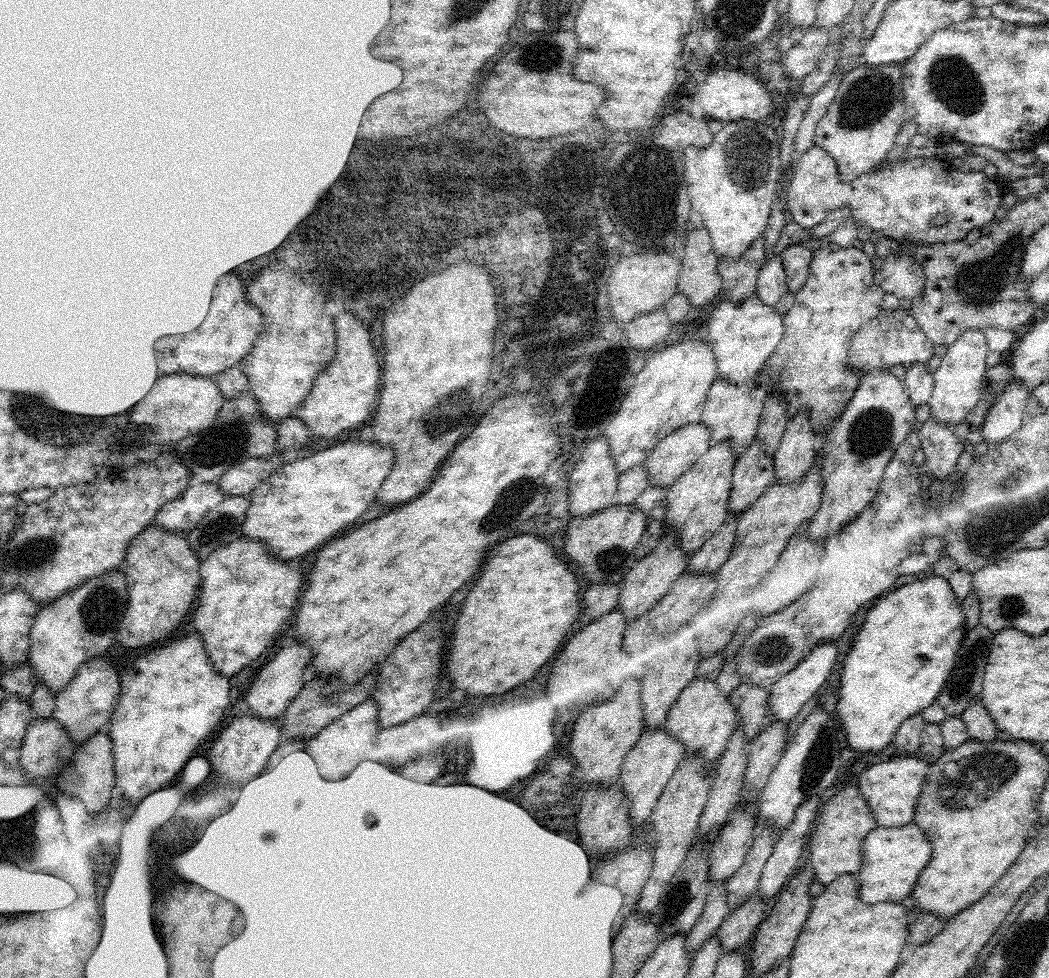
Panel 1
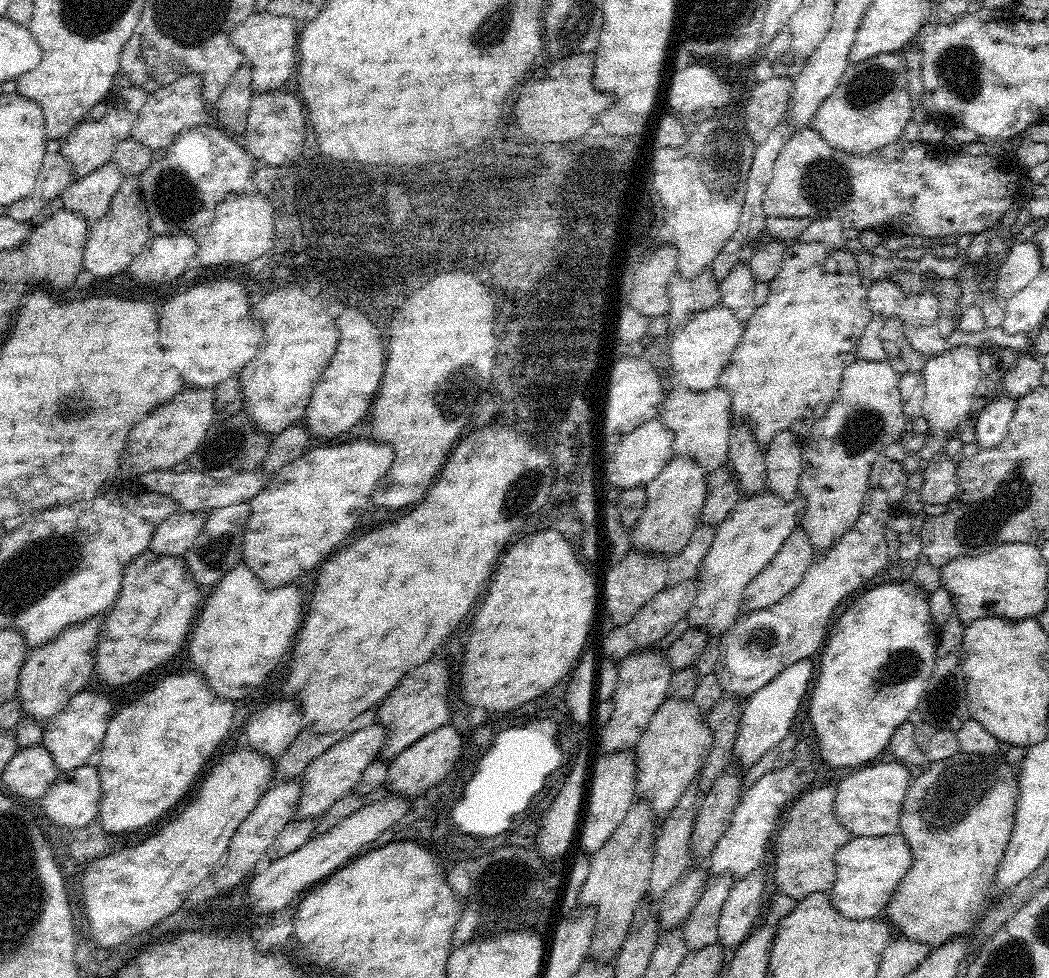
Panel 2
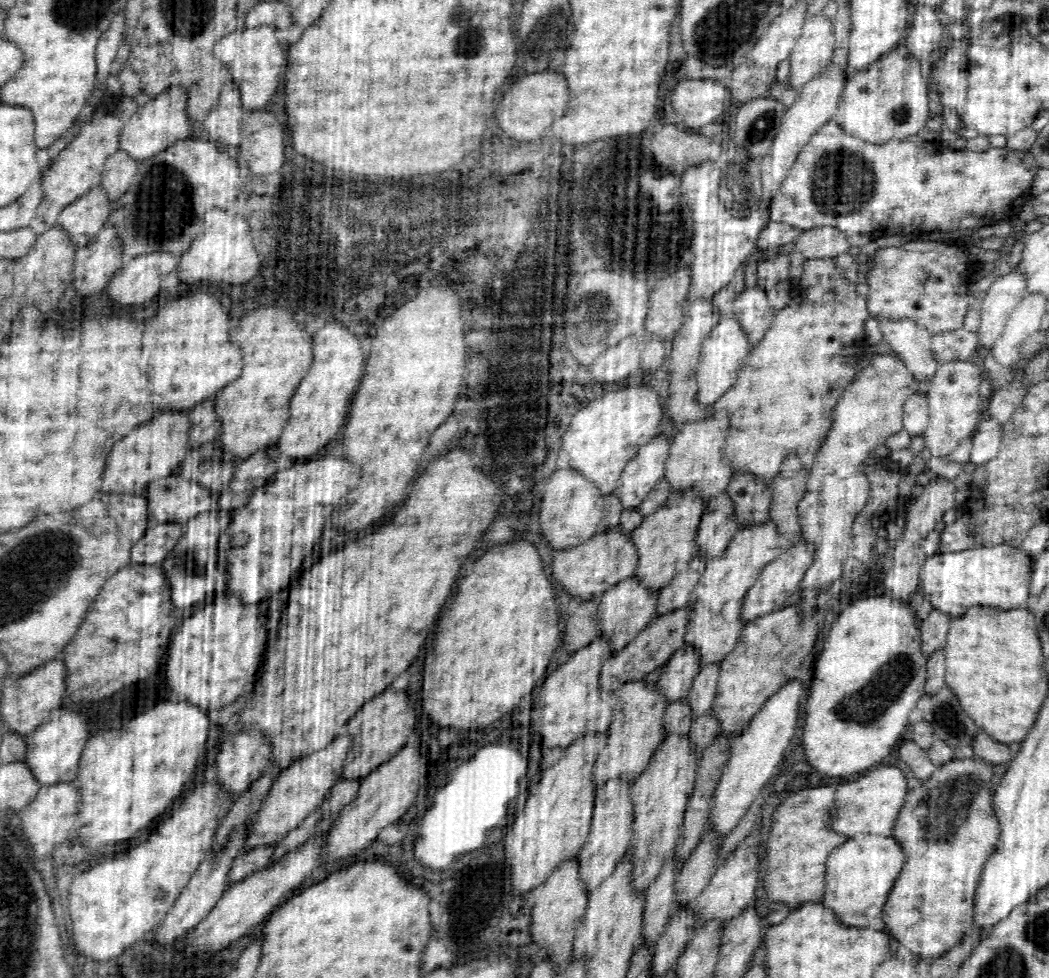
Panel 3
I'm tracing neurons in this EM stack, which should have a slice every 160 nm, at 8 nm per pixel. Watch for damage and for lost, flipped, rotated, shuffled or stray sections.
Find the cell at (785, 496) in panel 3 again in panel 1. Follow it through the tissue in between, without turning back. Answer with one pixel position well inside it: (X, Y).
(797, 451)

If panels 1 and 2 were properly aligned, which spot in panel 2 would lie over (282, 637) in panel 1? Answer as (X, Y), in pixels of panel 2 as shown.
(306, 643)

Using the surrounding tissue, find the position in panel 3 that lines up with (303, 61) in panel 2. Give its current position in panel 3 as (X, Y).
(299, 61)

